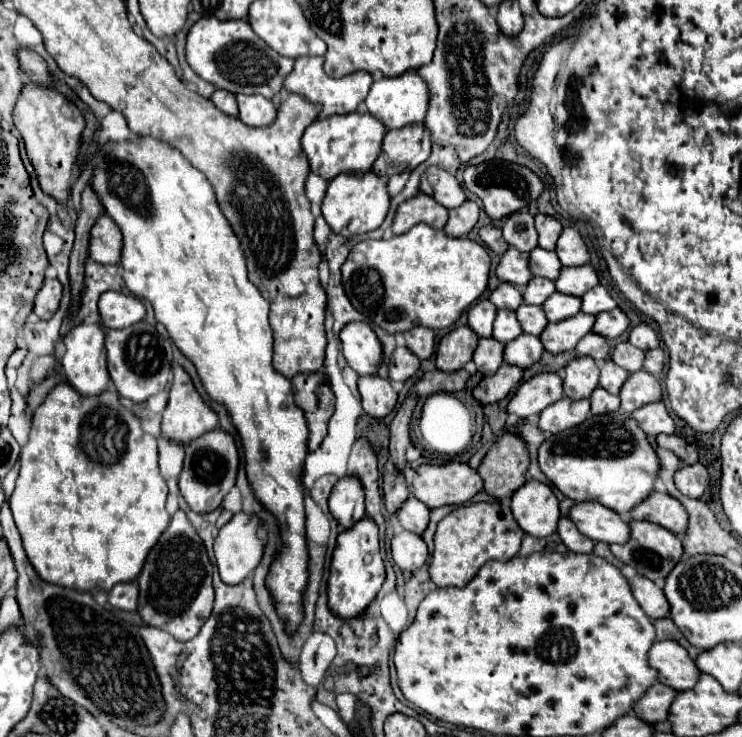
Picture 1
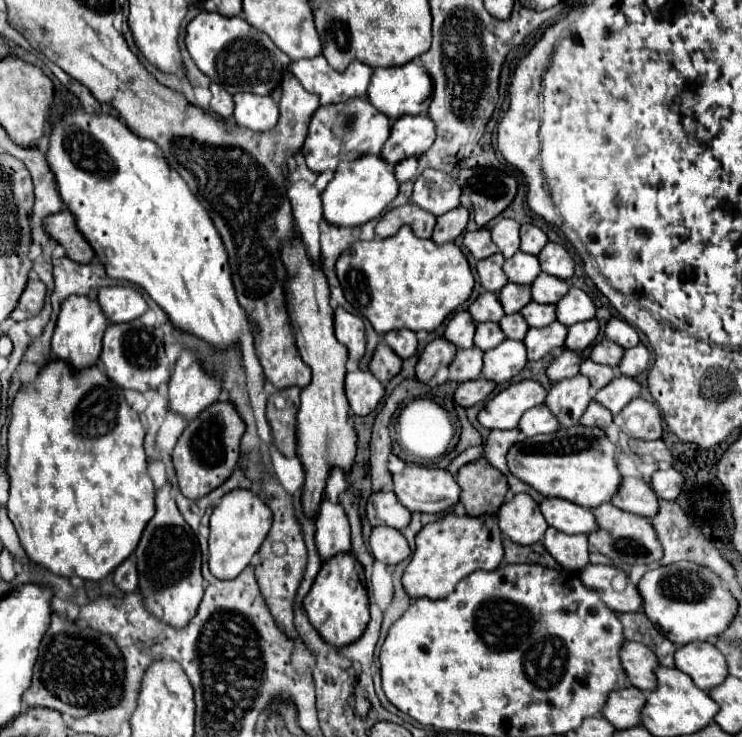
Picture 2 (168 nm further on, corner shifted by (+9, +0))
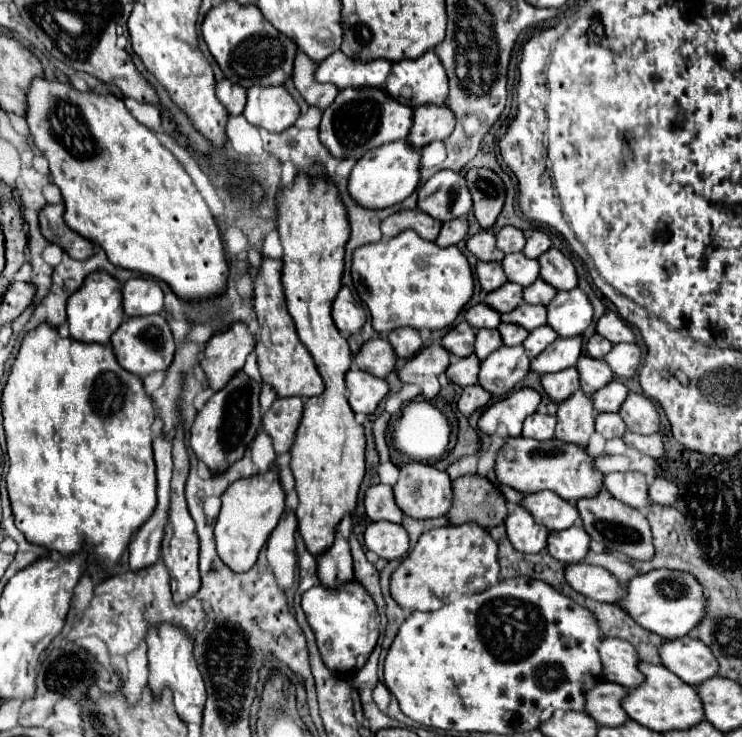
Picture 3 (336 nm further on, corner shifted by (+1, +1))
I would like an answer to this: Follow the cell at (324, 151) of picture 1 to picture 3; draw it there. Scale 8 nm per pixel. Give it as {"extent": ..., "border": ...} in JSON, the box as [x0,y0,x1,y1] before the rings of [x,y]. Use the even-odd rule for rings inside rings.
{"extent":[319,89,413,159],"border":[[[341,89],[335,101],[323,111],[319,137],[333,157],[359,159],[369,149],[405,139],[407,131],[411,129],[411,117],[413,109],[391,99],[391,95],[387,95],[383,89]]]}

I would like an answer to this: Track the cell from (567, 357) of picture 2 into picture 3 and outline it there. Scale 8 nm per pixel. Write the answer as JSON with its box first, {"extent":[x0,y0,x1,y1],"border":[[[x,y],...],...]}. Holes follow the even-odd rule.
{"extent":[541,367,579,405],"border":[[[569,367],[569,369],[563,369],[559,373],[543,375],[541,385],[543,385],[543,391],[549,397],[549,401],[559,405],[565,397],[571,397],[571,393],[575,393],[579,389],[577,369]]]}

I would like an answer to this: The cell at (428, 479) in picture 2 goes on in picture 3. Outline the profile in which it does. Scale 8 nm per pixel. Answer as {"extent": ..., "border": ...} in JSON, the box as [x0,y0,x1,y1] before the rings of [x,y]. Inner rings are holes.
{"extent":[393,463,453,519],"border":[[[407,463],[401,467],[401,475],[399,481],[393,487],[395,493],[395,503],[399,505],[399,509],[413,519],[431,519],[431,517],[443,517],[447,515],[449,507],[451,507],[451,499],[453,499],[453,491],[451,491],[451,479],[445,471],[439,471],[431,465],[423,465],[423,463]]]}

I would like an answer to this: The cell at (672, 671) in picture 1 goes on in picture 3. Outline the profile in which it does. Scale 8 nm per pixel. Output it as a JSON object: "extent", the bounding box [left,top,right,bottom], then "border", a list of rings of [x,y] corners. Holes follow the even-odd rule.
{"extent":[599,637,643,691],"border":[[[611,637],[603,639],[599,643],[599,657],[601,657],[601,665],[603,665],[603,675],[607,677],[607,681],[619,683],[629,691],[643,683],[643,675],[637,669],[639,657],[627,641],[619,641],[619,639],[611,639]]]}

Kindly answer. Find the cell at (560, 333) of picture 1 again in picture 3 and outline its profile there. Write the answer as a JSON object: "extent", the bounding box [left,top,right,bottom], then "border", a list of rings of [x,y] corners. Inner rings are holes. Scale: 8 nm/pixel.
{"extent":[523,325,557,359],"border":[[[543,325],[539,329],[533,329],[529,337],[523,341],[523,349],[529,359],[535,359],[545,347],[549,347],[557,339],[557,333],[549,329],[549,325]]]}

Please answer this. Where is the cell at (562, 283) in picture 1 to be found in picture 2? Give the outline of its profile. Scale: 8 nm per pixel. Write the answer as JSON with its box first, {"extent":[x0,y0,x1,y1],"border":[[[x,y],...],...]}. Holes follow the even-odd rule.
{"extent":[531,272,569,304],"border":[[[541,272],[531,284],[531,294],[535,302],[555,304],[559,302],[559,298],[563,298],[563,292],[567,292],[569,288],[569,282],[563,282],[561,278],[551,278],[551,274]]]}

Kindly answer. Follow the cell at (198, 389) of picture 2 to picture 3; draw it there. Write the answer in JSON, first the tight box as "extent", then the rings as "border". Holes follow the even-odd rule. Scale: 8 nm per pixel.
{"extent":[201,321,255,391],"border":[[[235,321],[225,331],[219,331],[205,345],[205,359],[201,369],[213,391],[225,387],[225,383],[245,365],[247,355],[255,347],[255,337],[247,323]]]}

